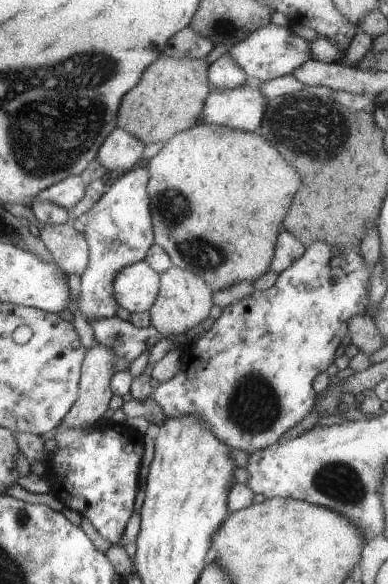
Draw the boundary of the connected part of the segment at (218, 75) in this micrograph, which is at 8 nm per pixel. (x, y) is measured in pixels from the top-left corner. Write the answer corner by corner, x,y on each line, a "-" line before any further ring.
229,53
222,54
209,64
208,77
212,89
239,89
245,85
247,74
235,63

